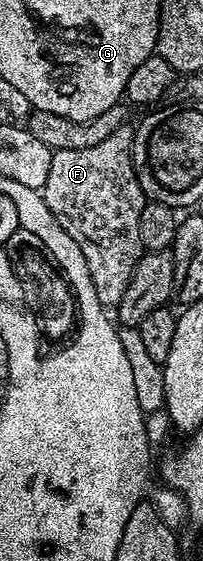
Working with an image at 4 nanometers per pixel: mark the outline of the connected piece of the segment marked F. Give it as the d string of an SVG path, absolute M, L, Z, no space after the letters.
M125 124L92 147L78 151L55 150L52 168L48 168L48 180L42 185L40 193L58 221L70 229L72 240L76 240L80 252L84 252L86 267L94 285L93 293L98 294L103 302L99 303L106 308L117 307L138 266L138 259L144 253L140 240L140 212L146 207L148 199L134 171L134 130Z

